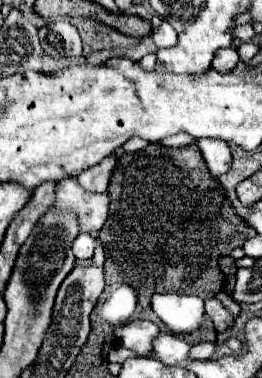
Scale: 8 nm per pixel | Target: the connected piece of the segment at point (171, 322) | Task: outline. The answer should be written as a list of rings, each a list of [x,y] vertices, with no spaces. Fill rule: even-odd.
[[[155,294],[153,312],[173,334],[195,334],[203,324],[204,300],[195,295]]]

